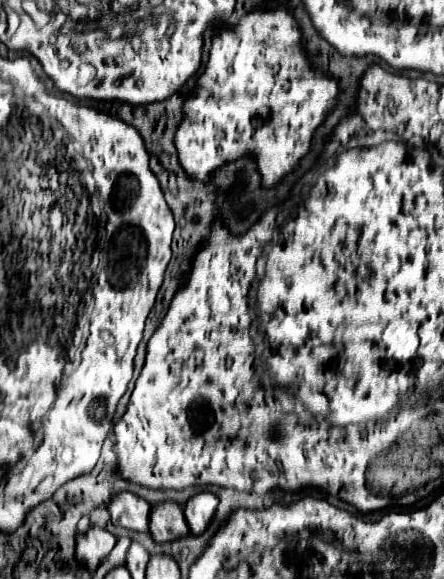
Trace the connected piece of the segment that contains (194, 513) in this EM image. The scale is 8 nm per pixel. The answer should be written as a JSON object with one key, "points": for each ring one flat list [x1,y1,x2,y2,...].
{"points":[[199,493,185,503,185,517,187,517,187,523,191,525,193,535,201,535,207,529,217,509,217,503,219,499,213,493]]}

